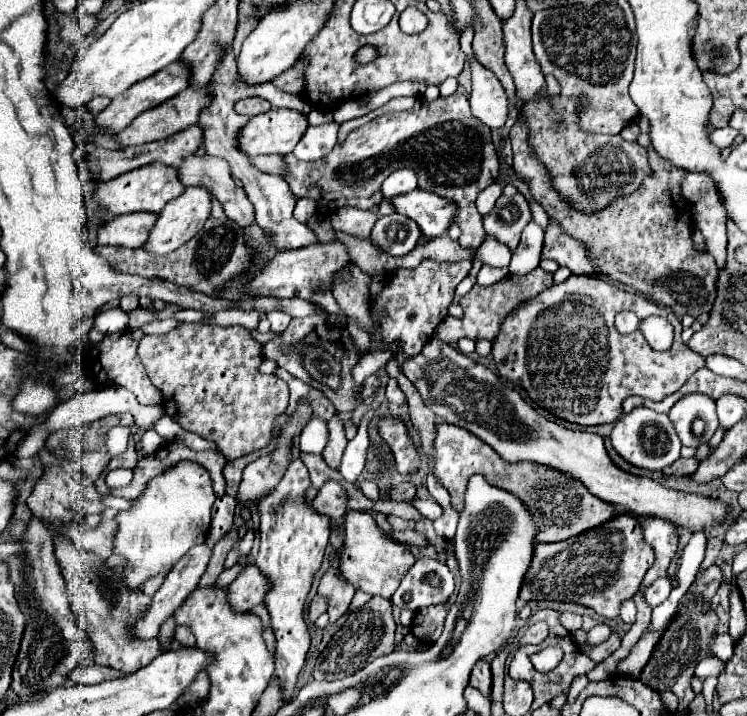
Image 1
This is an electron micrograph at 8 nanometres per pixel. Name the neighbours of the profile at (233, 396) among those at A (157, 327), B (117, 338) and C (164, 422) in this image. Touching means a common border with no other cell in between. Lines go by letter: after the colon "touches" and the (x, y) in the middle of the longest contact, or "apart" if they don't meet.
A: touches (163, 333)
B: touches (148, 373)
C: touches (192, 432)

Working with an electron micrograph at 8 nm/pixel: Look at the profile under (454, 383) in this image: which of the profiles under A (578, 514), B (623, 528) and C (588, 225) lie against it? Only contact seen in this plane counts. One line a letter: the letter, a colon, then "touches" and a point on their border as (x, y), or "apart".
A: touches (532, 461)
B: touches (629, 513)
C: apart

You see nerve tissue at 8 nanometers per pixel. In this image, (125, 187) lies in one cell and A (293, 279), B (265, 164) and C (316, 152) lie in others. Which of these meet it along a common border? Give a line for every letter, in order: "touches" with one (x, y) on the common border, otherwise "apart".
A: apart
B: apart
C: apart

